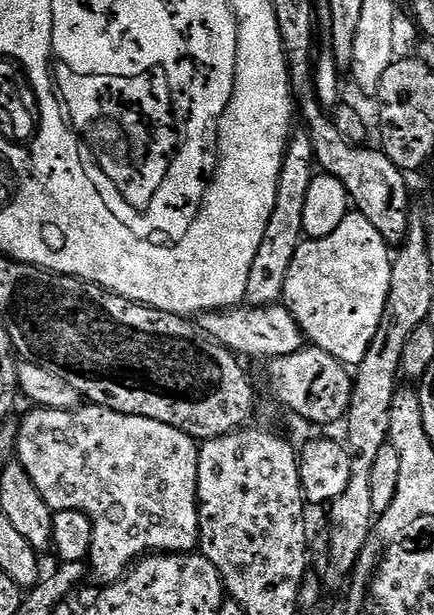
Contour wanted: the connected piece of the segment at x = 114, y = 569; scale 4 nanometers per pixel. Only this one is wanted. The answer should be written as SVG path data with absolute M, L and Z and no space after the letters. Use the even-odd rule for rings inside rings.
M83 405L75 407L73 411L64 409L48 409L34 407L23 417L22 423L17 424L18 442L16 444L16 459L32 477L40 497L44 497L51 511L82 511L90 518L94 526L94 536L88 556L89 574L94 577L98 585L115 583L122 578L131 566L139 559L151 553L190 553L199 546L198 542L198 453L199 444L188 433L176 429L172 425L164 425L148 417L125 415L107 407L97 405Z

